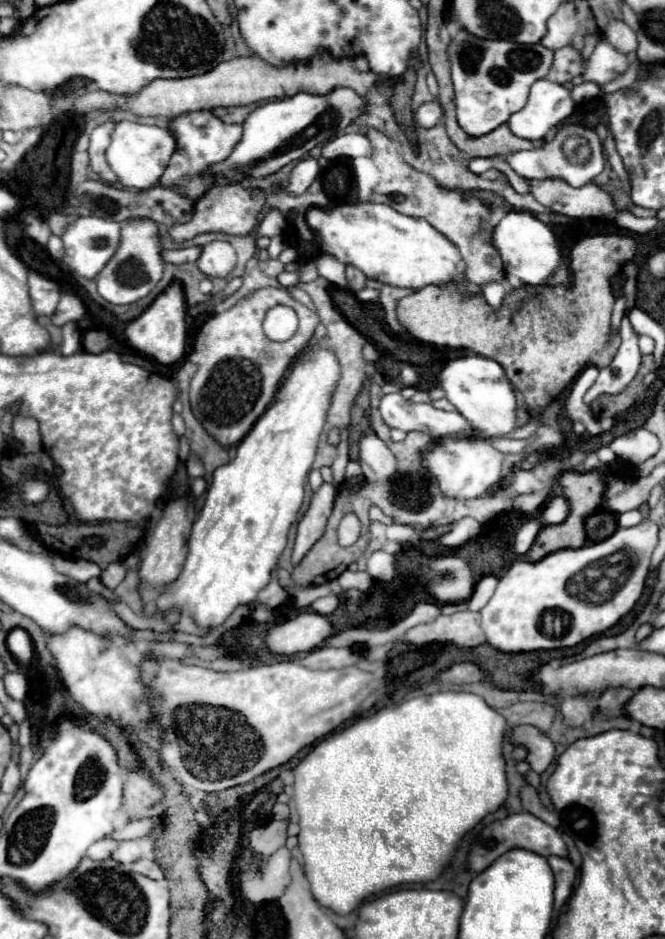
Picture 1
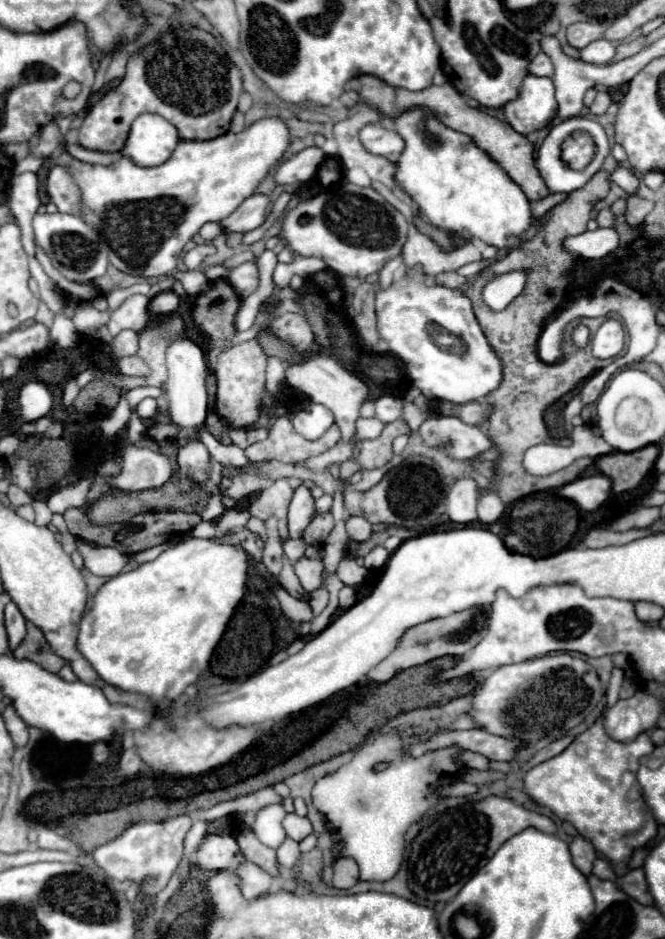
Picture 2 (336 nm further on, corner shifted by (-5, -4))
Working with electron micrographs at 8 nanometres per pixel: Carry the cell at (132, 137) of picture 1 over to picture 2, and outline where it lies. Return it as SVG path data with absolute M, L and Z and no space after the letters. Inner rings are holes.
M142 113L132 123L122 153L142 167L156 167L168 161L178 141L180 137L170 121L154 113Z

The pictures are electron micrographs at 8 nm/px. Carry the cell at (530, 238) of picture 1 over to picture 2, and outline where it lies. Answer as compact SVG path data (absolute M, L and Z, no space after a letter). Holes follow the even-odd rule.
M418 107L382 121L404 139L404 151L396 161L396 183L414 199L428 223L450 233L466 233L498 249L520 245L520 233L532 227L530 203L472 137L446 127L436 115Z

